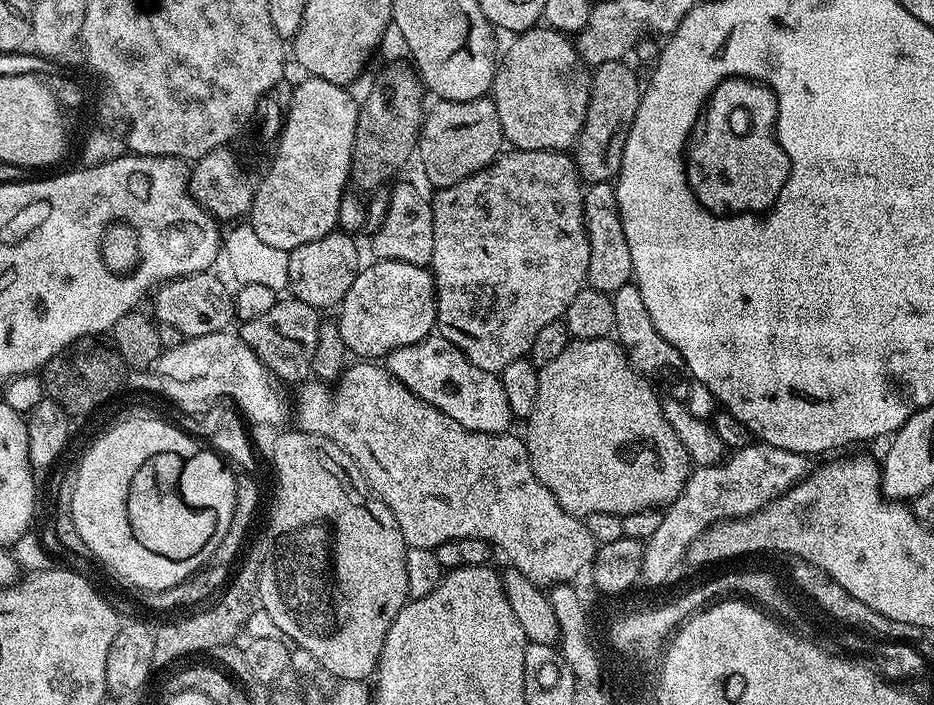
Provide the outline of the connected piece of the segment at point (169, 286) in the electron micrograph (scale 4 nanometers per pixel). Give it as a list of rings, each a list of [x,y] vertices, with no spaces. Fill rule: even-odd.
[[[212,270],[195,272],[189,276],[182,276],[179,280],[164,281],[151,297],[151,315],[163,326],[174,326],[184,338],[225,331],[231,325],[228,323],[233,323],[234,320],[232,296],[214,273]]]

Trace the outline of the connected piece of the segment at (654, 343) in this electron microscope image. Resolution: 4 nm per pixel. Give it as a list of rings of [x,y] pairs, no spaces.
[[[630,282],[622,286],[611,293],[611,297],[614,302],[614,322],[616,323],[614,336],[620,347],[626,350],[632,367],[661,389],[678,387],[680,375],[683,377],[686,372],[684,360],[678,354],[678,350],[674,350],[674,346],[670,346],[670,342],[666,342],[666,338],[662,338],[662,334],[654,330],[654,322],[650,322],[650,314],[646,311],[646,305],[642,303],[642,294],[636,283]]]

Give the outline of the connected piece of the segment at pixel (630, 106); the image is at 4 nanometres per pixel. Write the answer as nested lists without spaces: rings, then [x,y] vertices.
[[[611,60],[595,65],[591,77],[590,102],[586,106],[584,125],[574,145],[576,169],[585,185],[606,184],[615,181],[616,175],[620,173],[620,167],[622,166],[622,150],[626,146],[630,126],[634,126],[634,114],[638,114],[638,106],[642,95],[642,80],[640,84],[635,70],[624,60]]]

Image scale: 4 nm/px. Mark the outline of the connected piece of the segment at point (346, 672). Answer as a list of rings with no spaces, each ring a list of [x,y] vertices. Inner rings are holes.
[[[280,432],[272,440],[272,468],[276,471],[276,501],[272,504],[272,517],[268,520],[268,529],[264,532],[264,557],[258,566],[259,589],[258,604],[265,614],[274,620],[274,624],[289,636],[296,648],[309,651],[314,659],[324,661],[324,669],[329,677],[337,676],[337,681],[367,681],[375,673],[382,642],[386,642],[386,634],[394,622],[394,618],[403,610],[410,597],[406,586],[406,554],[408,548],[402,538],[402,530],[398,530],[398,522],[390,509],[376,497],[376,493],[368,486],[360,468],[346,454],[346,450],[332,440],[319,436],[316,432]]]

